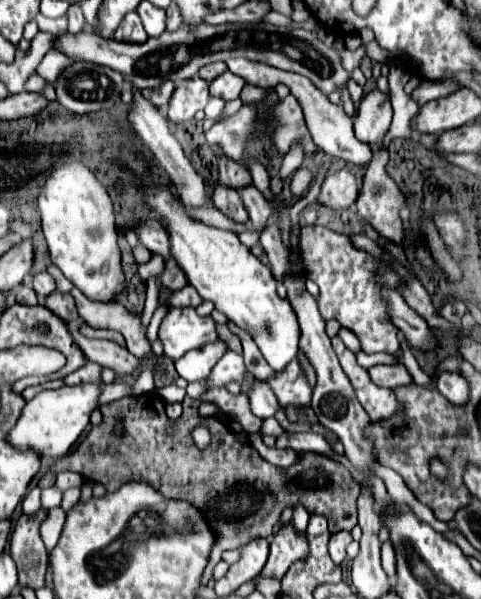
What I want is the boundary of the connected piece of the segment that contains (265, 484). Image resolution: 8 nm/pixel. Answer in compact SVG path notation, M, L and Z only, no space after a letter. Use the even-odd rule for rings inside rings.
M144 393L136 397L124 397L106 405L100 405L104 421L86 435L86 439L66 457L62 457L52 469L68 469L80 473L86 483L102 483L108 493L116 491L128 481L144 481L158 487L166 499L184 499L204 513L204 521L214 533L216 541L208 567L202 575L202 583L210 581L212 567L220 561L222 551L238 549L250 539L272 535L278 517L286 507L302 505L308 513L320 513L328 519L330 531L350 531L356 525L356 501L360 485L352 479L348 469L330 461L318 453L300 453L300 461L290 469L278 471L260 457L260 453L246 443L240 443L232 435L230 427L216 417L200 419L198 401L186 397L184 413L176 421L176 435L164 437L166 411L164 399L158 393ZM200 423L216 423L212 429L212 445L206 451L198 451L190 439L190 431ZM122 425L124 433L116 435L114 427Z

